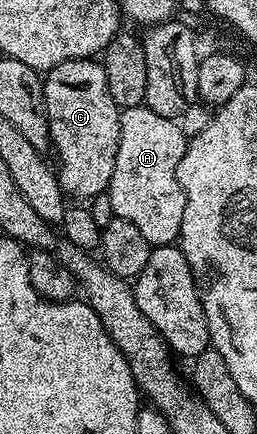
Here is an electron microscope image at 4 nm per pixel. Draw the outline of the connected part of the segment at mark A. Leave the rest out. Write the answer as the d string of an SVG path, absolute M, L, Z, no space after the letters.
M145 106L121 109L120 146L108 195L114 215L132 222L151 246L174 244L182 235L186 191L178 181L178 167L187 143L178 120L164 118Z

